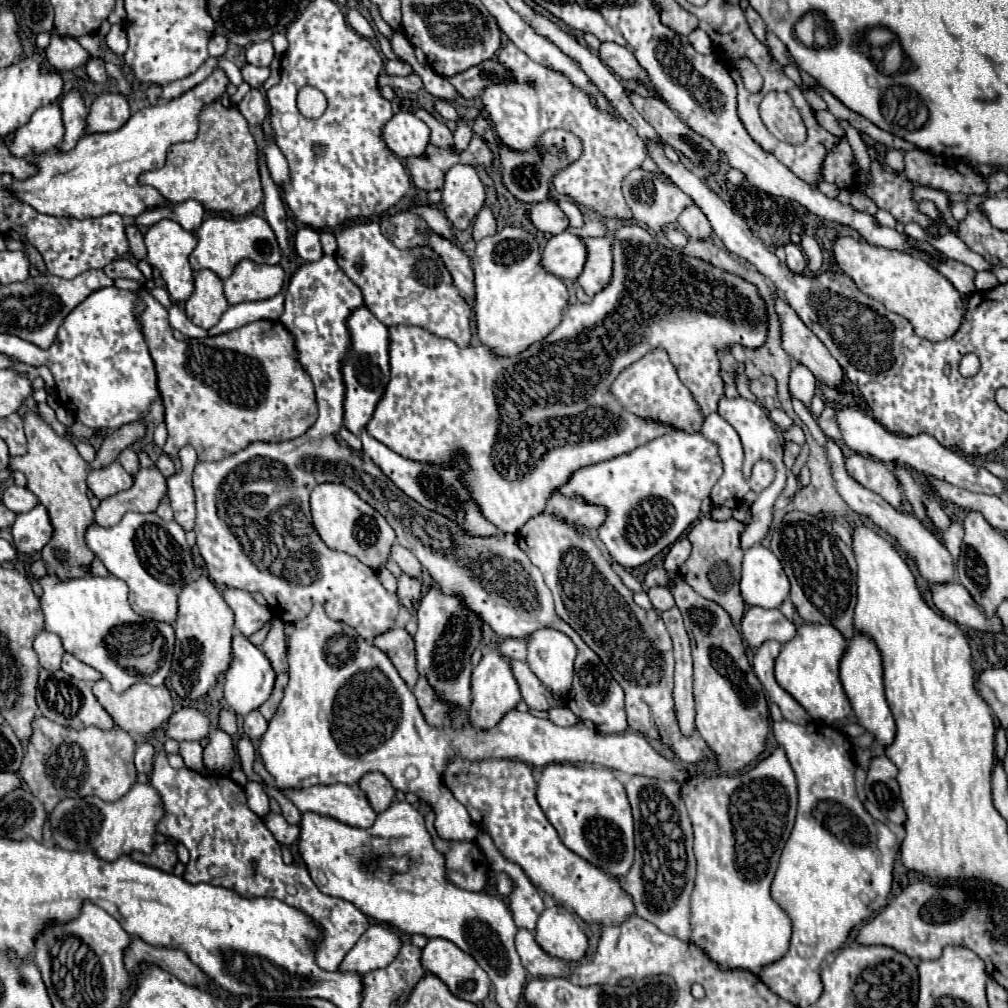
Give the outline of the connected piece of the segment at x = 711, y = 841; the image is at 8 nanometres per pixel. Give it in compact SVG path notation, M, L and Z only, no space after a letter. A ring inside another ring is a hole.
M777 748L769 758L765 758L755 768L751 768L751 770L747 770L743 774L737 774L737 776L719 774L719 776L711 776L711 778L701 778L701 776L689 778L683 784L683 802L687 806L687 812L689 812L689 818L691 818L691 824L693 824L693 832L695 832L695 858L697 858L697 878L695 878L695 888L693 888L693 896L691 896L691 942L695 946L703 948L703 952L707 952L707 956L711 960L715 960L715 964L719 964L719 968L723 968L723 970L743 968L743 970L755 972L755 976L759 976L765 966L781 960L787 954L789 940L791 940L791 920L785 914L785 910L777 902L773 902L773 898L769 894L769 886L771 886L771 880L775 876L781 850L783 850L783 846L785 846L785 842L787 842L787 838L789 838L789 834L793 830L793 824L795 824L795 814L797 814L797 780L795 780L795 774L793 774L793 770L791 770L791 766L787 762L787 756L785 756L783 748ZM737 884L743 884L743 888L741 888L743 894L739 894ZM727 914L737 914L737 924L735 922L731 924Z

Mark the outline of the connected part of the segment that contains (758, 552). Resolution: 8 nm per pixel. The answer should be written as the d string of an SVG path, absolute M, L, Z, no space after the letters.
M755 544L745 552L741 594L747 606L761 608L779 608L789 596L789 578L769 548Z

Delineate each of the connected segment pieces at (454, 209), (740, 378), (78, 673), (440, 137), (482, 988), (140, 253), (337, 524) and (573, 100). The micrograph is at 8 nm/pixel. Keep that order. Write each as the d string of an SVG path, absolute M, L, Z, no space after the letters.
M455 164L447 172L441 194L445 216L453 228L459 230L465 230L473 222L485 200L485 188L479 180L477 170L467 164Z
M735 374L733 376L733 380L735 380L735 386L737 386L737 392L743 396L743 398L747 398L747 400L755 400L755 396L751 394L751 390L749 390L749 380L747 380L747 376L745 374Z
M65 654L65 656L63 656L61 670L67 672L67 674L71 674L71 676L75 676L75 678L79 678L79 680L89 680L89 682L101 680L101 674L99 674L95 668L79 662L73 654Z
M415 108L413 112L415 112L417 118L421 118L431 128L431 144L433 146L439 146L439 148L451 148L453 146L453 134L451 134L451 130L441 120L431 116L423 108Z
M431 938L429 944L423 948L423 956L421 956L421 964L427 972L439 976L447 986L449 990L463 998L463 1000L469 1000L469 1002L475 1002L479 1004L481 1000L487 998L489 994L489 988L491 988L491 980L487 976L487 972L483 968L477 968L477 962L473 960L471 954L467 952L459 952L459 948L451 942L451 940L445 940L445 938Z
M129 224L129 226L125 228L125 232L127 232L127 238L129 238L129 246L131 246L133 256L135 256L137 260L145 260L147 250L145 250L145 244L143 244L143 234L137 230L135 224Z
M319 484L311 492L311 514L313 514L313 526L319 528L321 540L331 550L357 556L363 564L367 564L373 570L383 566L385 560L389 558L389 550L395 544L393 528L375 508L371 508L351 488L343 484Z
M507 42L501 48L499 62L507 66L513 82L489 86L483 92L481 102L485 116L493 124L501 144L515 152L527 152L539 146L539 140L547 130L561 128L575 134L583 144L583 154L579 160L575 160L575 164L569 164L563 168L563 172L555 174L555 190L561 196L571 198L575 204L591 208L597 216L635 222L621 194L621 182L631 170L641 168L643 160L647 158L645 140L637 134L637 130L619 114L609 114L597 108L591 102L591 96L571 84L567 76L533 62L525 52L515 48L513 42Z

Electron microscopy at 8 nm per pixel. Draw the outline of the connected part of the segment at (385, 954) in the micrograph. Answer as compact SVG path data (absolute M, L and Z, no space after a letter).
M371 924L357 944L349 950L341 962L341 970L355 970L367 974L371 970L385 968L395 960L401 948L401 936L393 926Z

